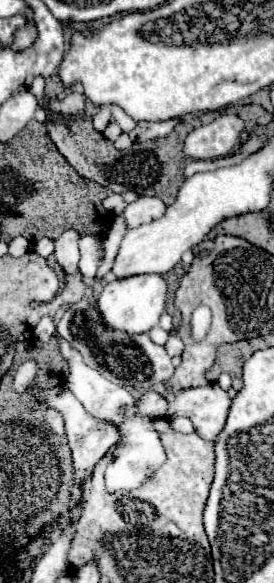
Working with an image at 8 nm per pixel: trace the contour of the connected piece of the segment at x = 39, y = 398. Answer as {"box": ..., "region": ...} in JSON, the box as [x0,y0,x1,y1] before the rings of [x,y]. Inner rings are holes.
{"box":[29,385,119,505],"region":[[[33,385],[29,389],[29,393],[33,397],[33,411],[45,407],[45,409],[57,409],[63,415],[65,433],[71,441],[69,447],[71,447],[71,453],[73,453],[73,473],[75,473],[73,475],[73,487],[71,487],[71,505],[81,505],[81,503],[85,503],[83,499],[87,495],[93,469],[105,457],[109,447],[115,445],[115,441],[119,439],[119,431],[111,423],[105,423],[101,419],[93,419],[83,409],[83,405],[75,399],[75,395],[69,391],[69,387],[65,387],[65,385],[57,385],[57,387],[51,387],[51,389],[39,389],[37,385]]]}

